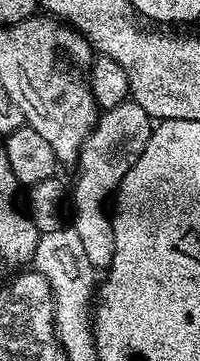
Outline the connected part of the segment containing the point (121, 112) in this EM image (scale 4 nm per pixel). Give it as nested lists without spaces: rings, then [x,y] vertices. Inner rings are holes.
[[[127,101],[116,105],[115,107],[103,110],[98,116],[98,122],[95,123],[90,131],[89,137],[84,141],[82,151],[78,155],[76,170],[78,170],[78,180],[72,183],[72,199],[74,195],[74,219],[72,226],[76,233],[80,233],[80,241],[84,245],[84,254],[95,269],[109,268],[112,257],[114,256],[114,224],[112,222],[112,200],[116,192],[122,186],[124,177],[128,169],[132,169],[134,162],[144,153],[144,145],[148,145],[150,133],[152,130],[152,120],[140,105],[133,101]]]

